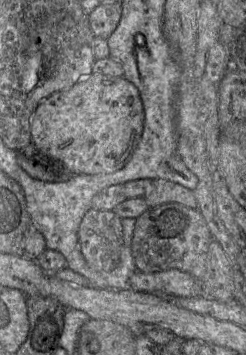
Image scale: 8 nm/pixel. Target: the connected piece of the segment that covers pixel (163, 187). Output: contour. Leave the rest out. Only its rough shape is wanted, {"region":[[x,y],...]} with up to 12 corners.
{"region":[[151,180],[143,198],[149,208],[170,202],[197,208],[193,190]]}

